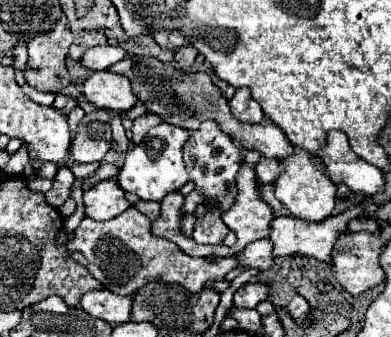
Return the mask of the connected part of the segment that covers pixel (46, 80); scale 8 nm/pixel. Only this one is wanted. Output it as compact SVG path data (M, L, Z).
M58 24L52 28L52 32L37 35L30 40L30 70L26 72L28 84L40 92L56 92L72 84L66 70L66 54L72 44L70 28Z

